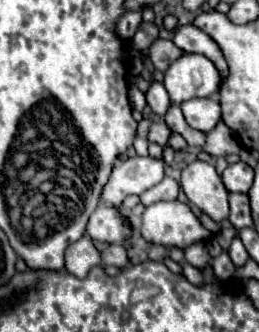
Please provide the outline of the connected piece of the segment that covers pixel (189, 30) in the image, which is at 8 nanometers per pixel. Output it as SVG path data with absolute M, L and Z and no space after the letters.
M192 24L188 26L178 26L176 34L174 34L174 44L188 52L188 54L202 54L208 60L214 62L216 70L220 72L222 82L228 78L228 66L226 60L222 58L222 52L218 52L218 46L214 44L214 40L210 40L210 36L206 36L202 30L194 28Z

